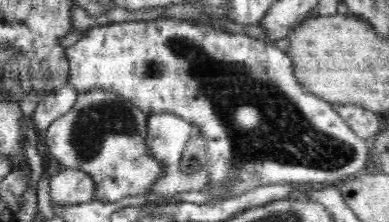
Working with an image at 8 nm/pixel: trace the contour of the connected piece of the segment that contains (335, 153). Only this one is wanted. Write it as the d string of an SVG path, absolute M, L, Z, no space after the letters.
M158 18L156 21L134 21L106 24L90 28L74 45L65 49L69 63L69 81L75 85L77 92L81 95L92 89L113 91L121 98L129 99L137 108L150 116L162 112L170 112L180 116L198 127L205 137L205 144L210 153L209 162L206 166L208 174L208 185L203 189L204 193L216 197L213 203L232 199L262 187L274 183L314 183L315 185L338 185L346 178L352 178L359 171L370 170L370 142L356 135L346 120L334 110L332 104L320 97L302 90L302 86L296 80L292 69L290 56L272 44L266 44L264 40L254 39L244 33L231 33L226 30L216 30L209 25L183 21L182 19Z

